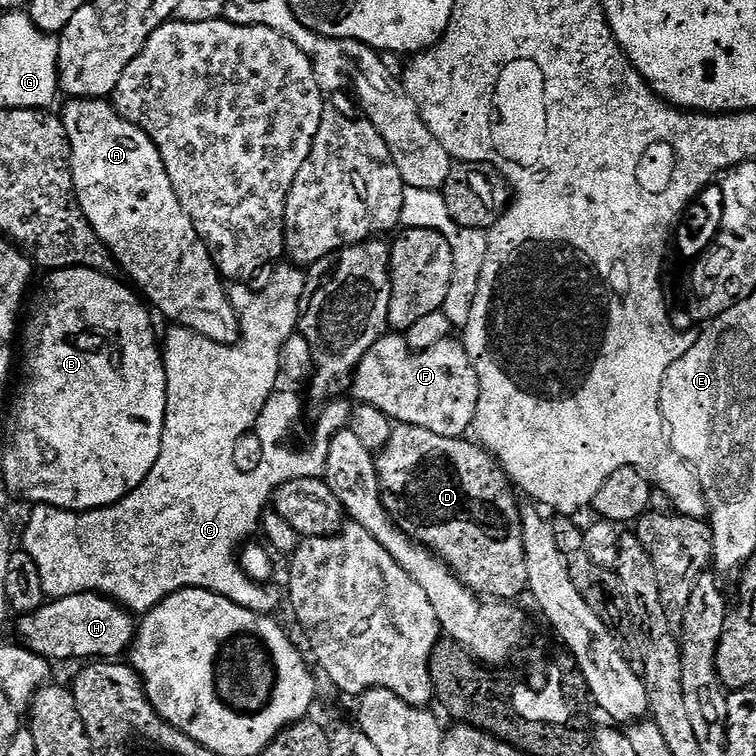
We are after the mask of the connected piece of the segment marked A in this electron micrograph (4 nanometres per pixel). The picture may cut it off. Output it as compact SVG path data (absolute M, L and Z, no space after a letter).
M72 98L66 103L68 104L60 117L67 132L73 192L91 228L98 234L99 240L111 250L121 271L124 270L130 276L129 281L137 289L143 289L140 289L140 292L147 303L154 304L172 320L171 323L188 328L219 344L237 343L240 323L228 298L227 287L208 248L200 239L189 216L182 210L153 140L136 124L122 119L107 99Z

